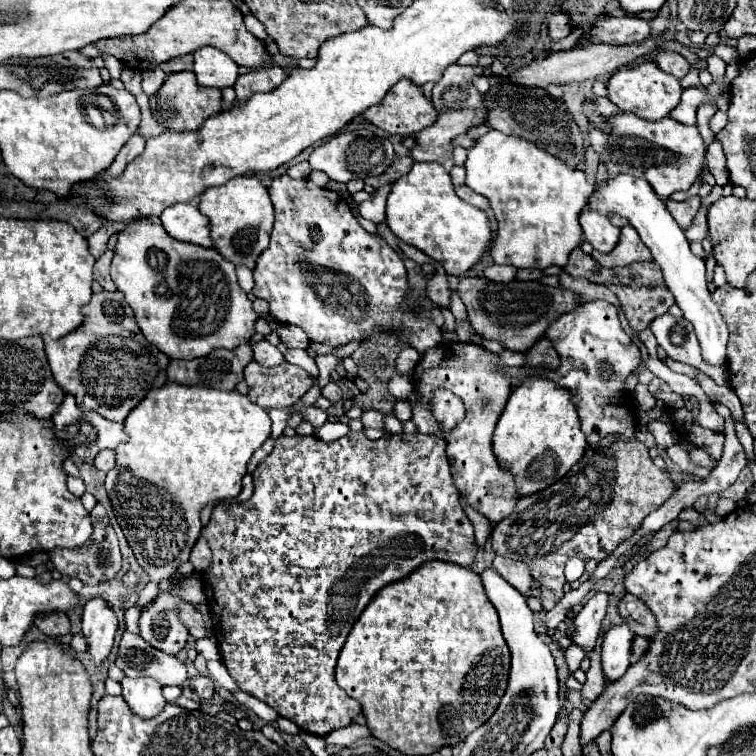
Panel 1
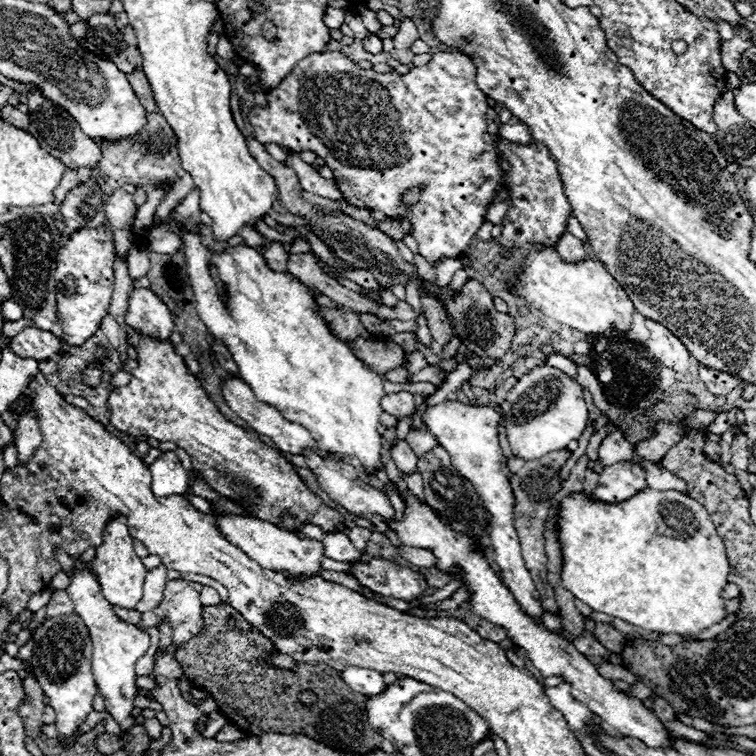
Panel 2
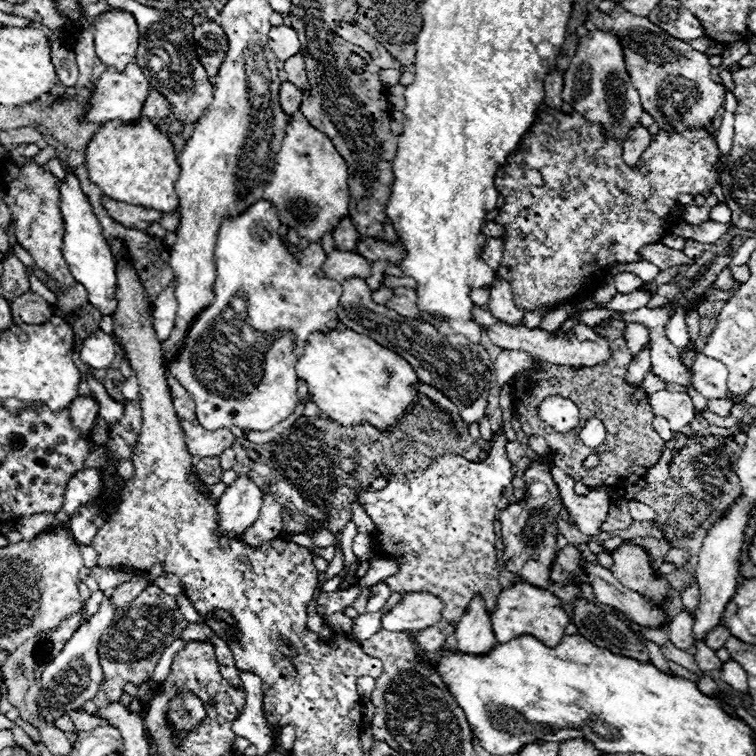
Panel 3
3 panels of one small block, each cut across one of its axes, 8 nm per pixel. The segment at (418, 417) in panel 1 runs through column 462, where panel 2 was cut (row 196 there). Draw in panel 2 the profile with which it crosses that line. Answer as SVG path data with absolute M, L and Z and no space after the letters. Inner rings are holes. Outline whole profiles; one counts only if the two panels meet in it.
M318 52L318 54L310 54L304 60L300 60L294 66L294 70L282 80L282 84L276 86L272 92L268 92L266 98L268 98L268 108L258 108L256 106L250 112L250 124L252 124L252 130L256 134L256 140L262 142L262 144L272 144L272 142L282 144L290 152L312 150L334 172L334 180L336 180L336 184L338 184L338 188L342 192L342 198L346 202L350 202L352 206L358 206L358 208L382 210L390 218L408 218L412 222L412 236L418 242L418 250L430 264L436 264L440 258L460 258L462 252L468 248L468 244L476 238L476 232L484 224L484 216L486 216L490 204L498 196L500 180L504 176L504 172L500 168L500 156L498 156L496 142L486 132L488 96L482 94L482 90L478 88L478 84L476 84L476 66L468 56L464 56L460 52L436 52L426 66L414 68L408 74L396 74L396 72L394 74L380 74L380 72L374 72L374 70L360 68L356 62L346 58L342 52ZM414 186L422 186L420 200L416 204L404 204L402 194L408 188L414 188Z

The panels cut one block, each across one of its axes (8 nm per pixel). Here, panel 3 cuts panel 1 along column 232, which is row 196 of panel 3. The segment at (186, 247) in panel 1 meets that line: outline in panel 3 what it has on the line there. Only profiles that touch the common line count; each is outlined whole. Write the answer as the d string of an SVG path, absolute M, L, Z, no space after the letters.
M302 112L294 114L282 148L276 156L274 178L266 186L266 200L272 200L282 224L294 226L308 242L320 240L326 232L332 232L342 216L348 214L348 168L346 160L334 150L334 144L326 134L314 130Z

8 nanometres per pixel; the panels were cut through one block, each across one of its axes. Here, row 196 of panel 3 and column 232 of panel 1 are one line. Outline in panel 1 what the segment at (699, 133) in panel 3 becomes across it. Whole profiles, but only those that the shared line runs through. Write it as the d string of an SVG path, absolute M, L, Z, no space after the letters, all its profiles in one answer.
M350 432L340 440L334 440L330 444L322 442L316 436L280 436L274 442L274 450L270 456L266 456L258 468L252 474L254 478L254 494L250 500L240 504L218 504L212 510L210 524L202 530L202 536L208 540L212 548L212 562L208 570L202 572L204 580L204 592L208 600L208 608L214 620L214 636L220 646L222 662L228 668L230 676L236 680L236 684L248 692L250 696L266 702L272 706L282 718L292 720L302 732L314 734L314 736L326 736L336 728L344 728L352 722L356 714L360 714L360 704L350 698L334 680L334 666L338 660L338 654L354 626L354 622L360 618L362 610L370 604L372 596L396 582L412 574L418 566L430 562L430 560L442 560L452 562L458 566L470 566L476 558L478 546L474 542L474 528L468 520L468 516L462 510L460 494L452 482L450 464L446 458L446 446L444 440L438 436L424 436L424 434L388 434L380 440L366 438L364 432Z

